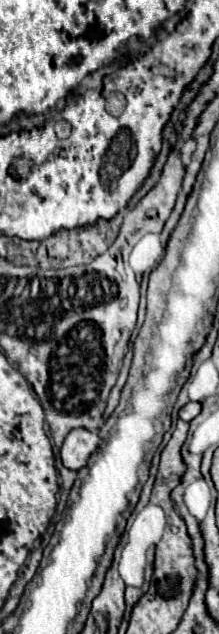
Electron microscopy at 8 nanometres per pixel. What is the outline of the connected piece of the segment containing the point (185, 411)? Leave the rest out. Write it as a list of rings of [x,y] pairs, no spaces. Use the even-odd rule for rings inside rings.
[[[190,401],[188,405],[184,405],[184,407],[180,409],[180,419],[184,419],[184,421],[192,421],[200,411],[202,411],[202,405]]]

